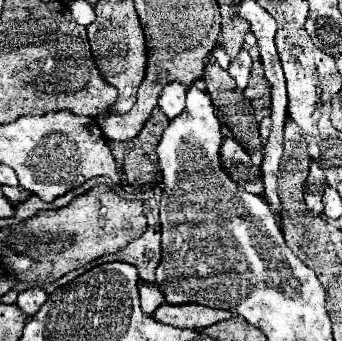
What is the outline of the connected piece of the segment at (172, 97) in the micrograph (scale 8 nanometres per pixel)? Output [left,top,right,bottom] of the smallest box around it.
[159,84,185,118]

